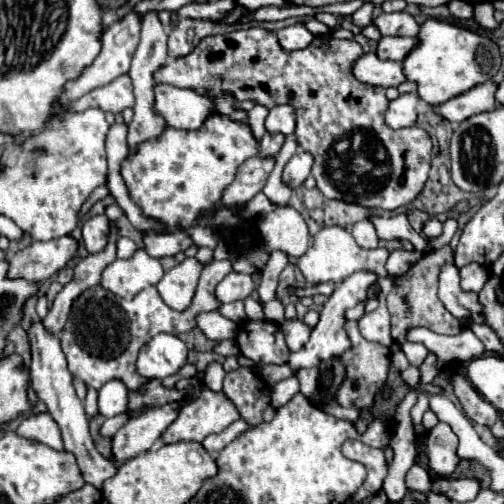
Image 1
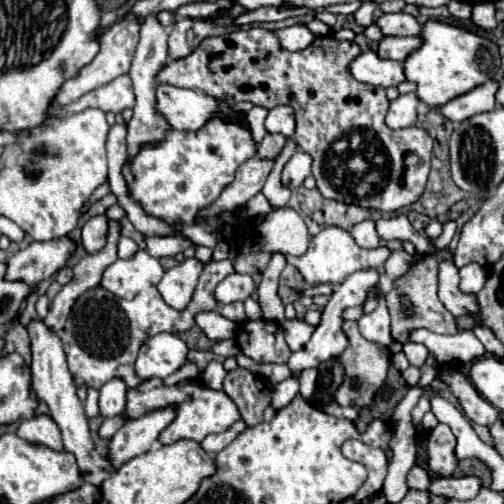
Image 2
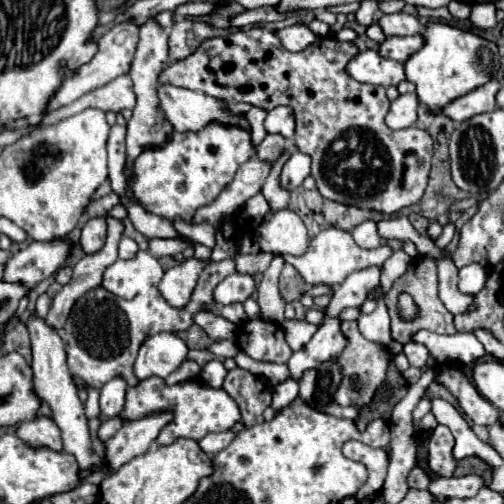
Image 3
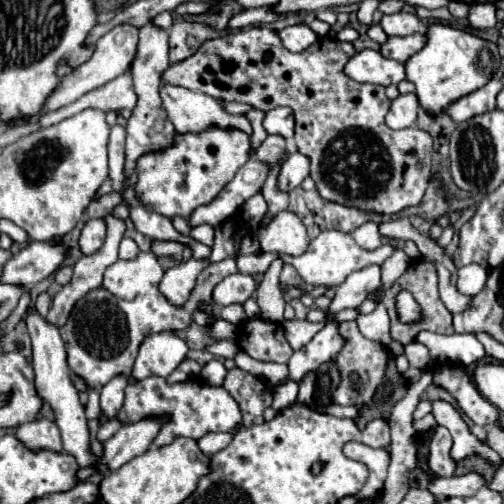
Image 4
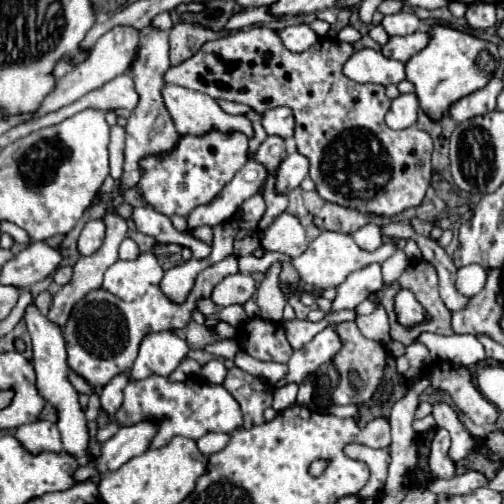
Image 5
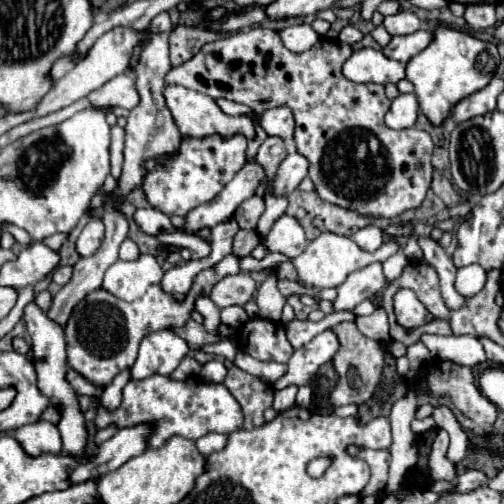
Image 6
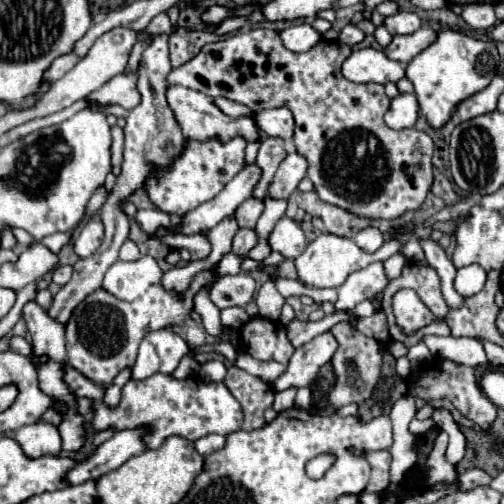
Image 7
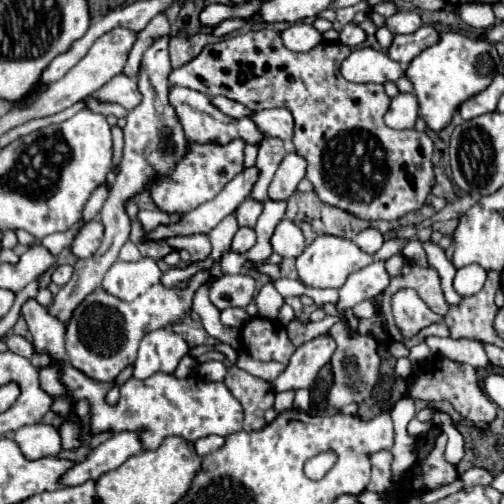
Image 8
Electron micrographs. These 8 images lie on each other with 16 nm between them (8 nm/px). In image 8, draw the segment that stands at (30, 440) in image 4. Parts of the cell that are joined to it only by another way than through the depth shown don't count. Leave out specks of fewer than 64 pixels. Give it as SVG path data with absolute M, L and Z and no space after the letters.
M44 422L16 430L14 440L28 460L38 460L42 456L56 456L62 448L60 434L56 432L56 428Z

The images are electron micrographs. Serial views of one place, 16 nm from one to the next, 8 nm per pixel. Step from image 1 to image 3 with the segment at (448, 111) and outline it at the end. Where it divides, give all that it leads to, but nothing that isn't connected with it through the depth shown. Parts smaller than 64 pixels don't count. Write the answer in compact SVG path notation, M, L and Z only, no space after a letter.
M490 80L484 86L448 102L444 108L440 108L440 112L444 116L448 116L452 122L464 122L476 114L482 112L490 112L496 108L496 92L500 90L500 82L498 80Z

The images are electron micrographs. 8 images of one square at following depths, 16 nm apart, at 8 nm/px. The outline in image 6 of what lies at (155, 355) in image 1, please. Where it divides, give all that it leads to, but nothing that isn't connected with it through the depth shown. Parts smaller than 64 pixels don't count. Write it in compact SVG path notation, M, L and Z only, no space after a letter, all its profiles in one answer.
M172 330L150 332L142 344L132 366L132 378L142 380L152 374L170 376L180 360L188 354L188 344Z

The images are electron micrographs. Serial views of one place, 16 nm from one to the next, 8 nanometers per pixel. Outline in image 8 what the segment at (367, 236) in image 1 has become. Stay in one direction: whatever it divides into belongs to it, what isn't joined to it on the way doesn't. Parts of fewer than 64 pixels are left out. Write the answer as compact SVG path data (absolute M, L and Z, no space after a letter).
M366 228L364 232L356 234L354 242L356 242L356 244L358 244L358 248L362 248L364 252L374 254L374 252L376 252L376 250L382 246L384 236L382 236L382 234L380 234L376 228Z

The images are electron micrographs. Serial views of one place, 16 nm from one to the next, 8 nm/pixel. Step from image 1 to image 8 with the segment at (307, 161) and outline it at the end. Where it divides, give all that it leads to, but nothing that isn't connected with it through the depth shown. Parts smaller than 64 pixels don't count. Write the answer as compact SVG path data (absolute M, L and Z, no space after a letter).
M296 152L288 154L274 174L274 180L268 188L268 196L272 200L288 200L288 196L296 190L298 182L306 176L306 166L308 164L302 156L298 156Z

